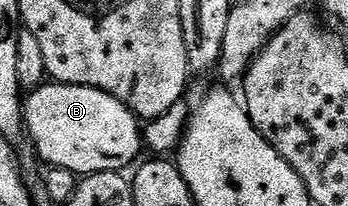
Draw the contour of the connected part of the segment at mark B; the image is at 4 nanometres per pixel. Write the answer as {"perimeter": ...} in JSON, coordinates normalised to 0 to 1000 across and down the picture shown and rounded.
{"perimeter":[[[129,403],[118,413],[115,427],[89,437],[69,490],[69,617],[78,680],[92,680],[92,704],[103,718],[106,752],[129,782],[129,806],[152,820],[198,820],[204,840],[221,850],[250,850],[256,840],[328,840],[365,825],[365,801],[399,752],[402,723],[408,728],[408,607],[391,553],[374,544],[368,515],[348,500],[339,481],[328,481],[328,461],[316,461],[290,432],[264,432],[253,413]]]}

